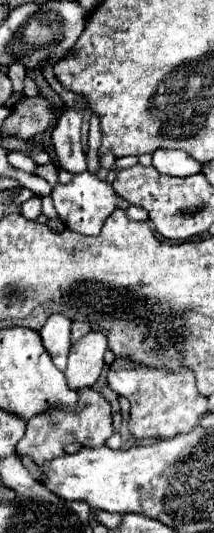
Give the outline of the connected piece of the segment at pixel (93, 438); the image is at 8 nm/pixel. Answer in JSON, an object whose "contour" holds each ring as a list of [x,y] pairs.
{"contour":[[[80,389],[76,393],[78,393],[78,407],[76,407],[76,411],[68,411],[68,409],[64,409],[64,405],[54,405],[54,407],[42,411],[42,413],[38,413],[36,417],[32,417],[26,423],[26,435],[16,445],[16,453],[18,455],[26,455],[38,467],[44,467],[54,457],[66,455],[64,447],[70,445],[72,439],[76,443],[86,445],[86,447],[104,445],[104,441],[114,433],[110,403],[94,389]]]}

